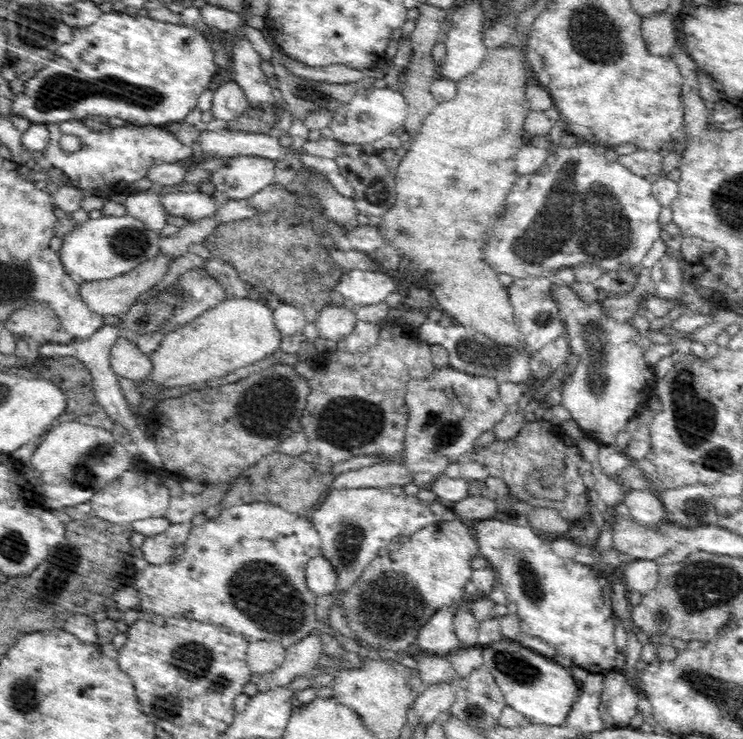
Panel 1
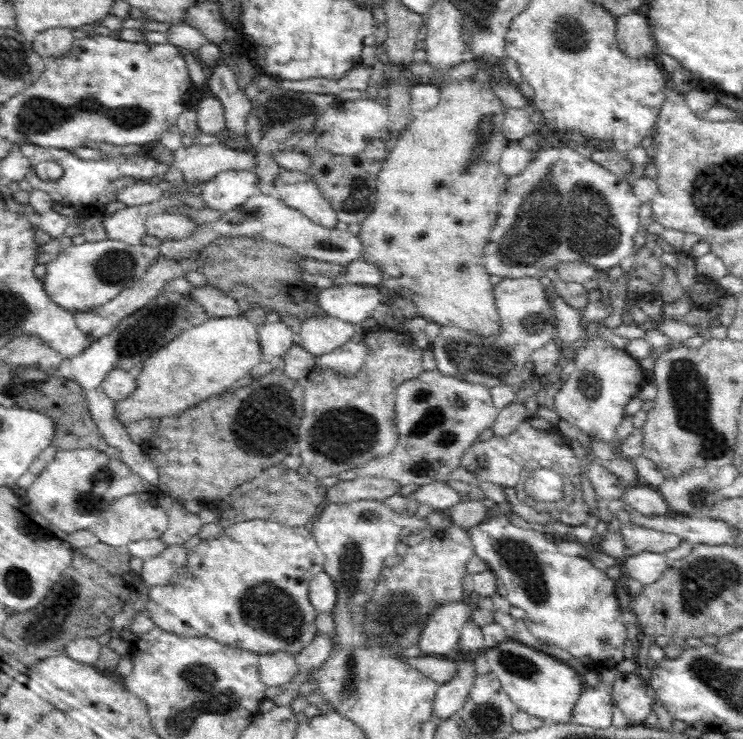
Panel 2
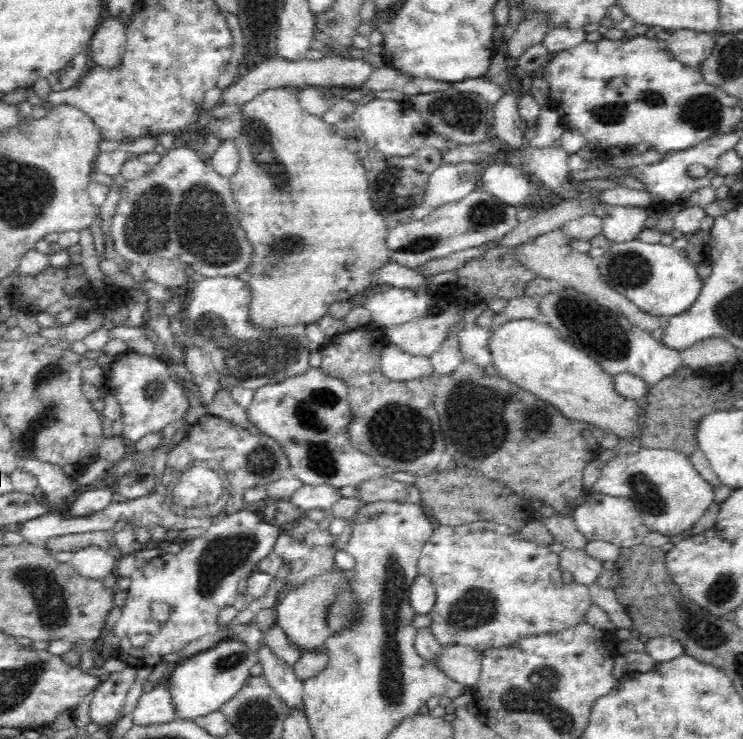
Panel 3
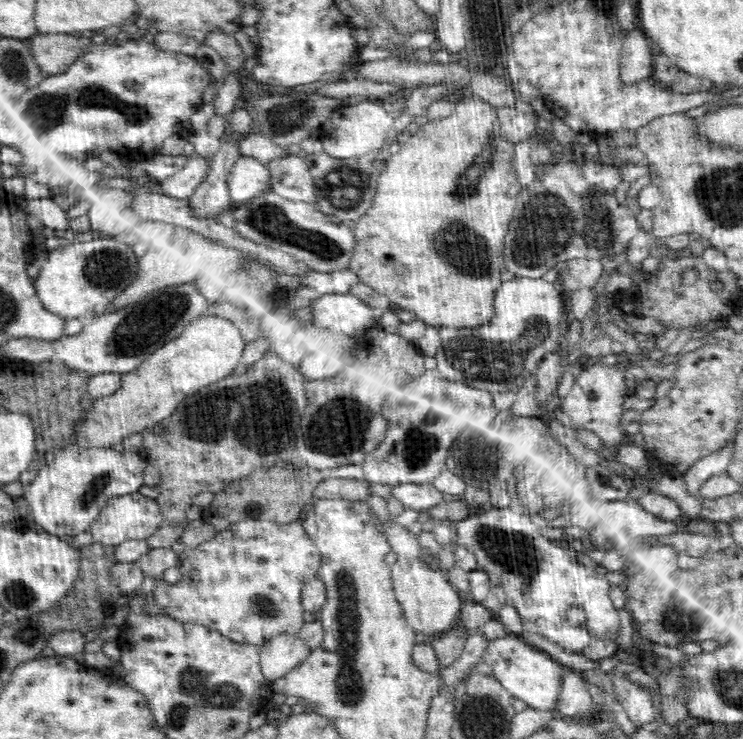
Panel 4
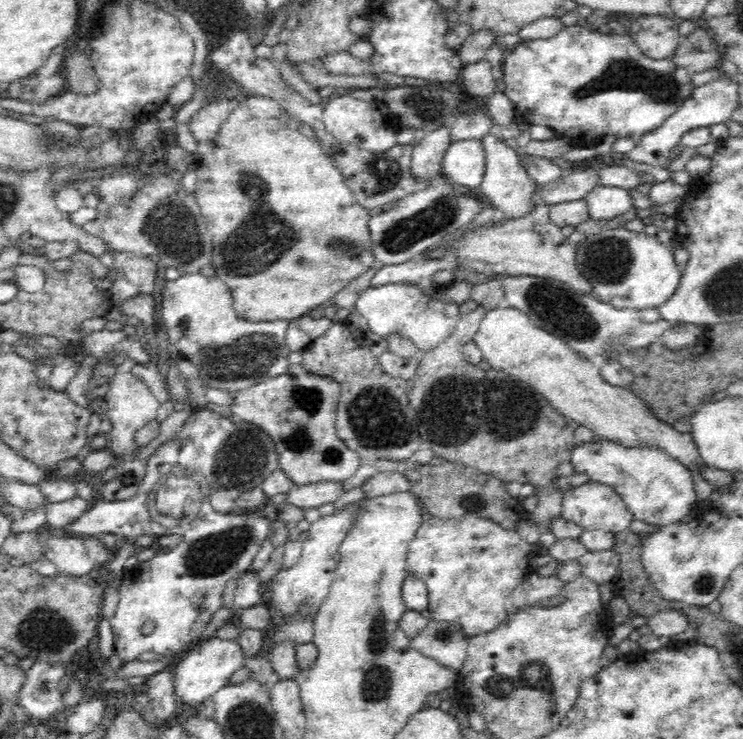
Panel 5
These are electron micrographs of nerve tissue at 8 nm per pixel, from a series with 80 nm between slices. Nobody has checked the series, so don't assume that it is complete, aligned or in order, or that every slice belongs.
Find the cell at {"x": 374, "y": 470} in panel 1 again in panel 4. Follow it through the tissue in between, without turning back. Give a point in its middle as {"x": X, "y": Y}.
{"x": 332, "y": 488}

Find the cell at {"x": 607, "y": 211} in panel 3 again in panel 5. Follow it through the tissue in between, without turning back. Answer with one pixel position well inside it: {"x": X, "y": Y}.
{"x": 606, "y": 203}

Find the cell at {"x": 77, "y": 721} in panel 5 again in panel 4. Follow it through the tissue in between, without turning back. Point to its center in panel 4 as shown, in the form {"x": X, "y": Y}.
{"x": 637, "y": 702}

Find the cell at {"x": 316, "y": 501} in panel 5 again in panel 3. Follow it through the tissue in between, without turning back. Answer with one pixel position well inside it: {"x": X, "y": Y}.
{"x": 315, "y": 497}

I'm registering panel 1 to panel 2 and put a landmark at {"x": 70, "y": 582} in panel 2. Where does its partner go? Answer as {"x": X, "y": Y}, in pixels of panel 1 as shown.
{"x": 67, "y": 556}

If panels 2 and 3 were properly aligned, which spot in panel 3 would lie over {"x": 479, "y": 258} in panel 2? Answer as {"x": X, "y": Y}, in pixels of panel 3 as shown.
{"x": 263, "y": 258}

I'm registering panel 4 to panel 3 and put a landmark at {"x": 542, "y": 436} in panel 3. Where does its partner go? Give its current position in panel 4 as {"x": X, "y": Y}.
{"x": 196, "y": 433}

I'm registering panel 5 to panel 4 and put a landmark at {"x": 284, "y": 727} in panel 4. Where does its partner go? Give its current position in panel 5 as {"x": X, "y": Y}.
{"x": 446, "y": 722}

